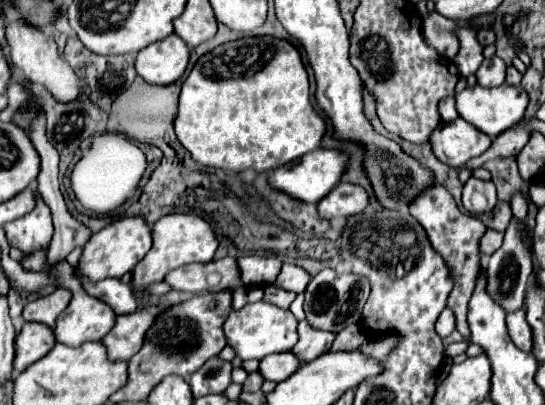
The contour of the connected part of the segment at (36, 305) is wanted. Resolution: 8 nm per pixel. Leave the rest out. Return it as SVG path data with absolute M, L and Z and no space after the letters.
M56 288L52 294L40 296L34 302L26 304L22 316L28 322L42 322L42 324L54 328L54 322L56 322L58 314L68 306L70 300L72 300L72 292L70 290Z

